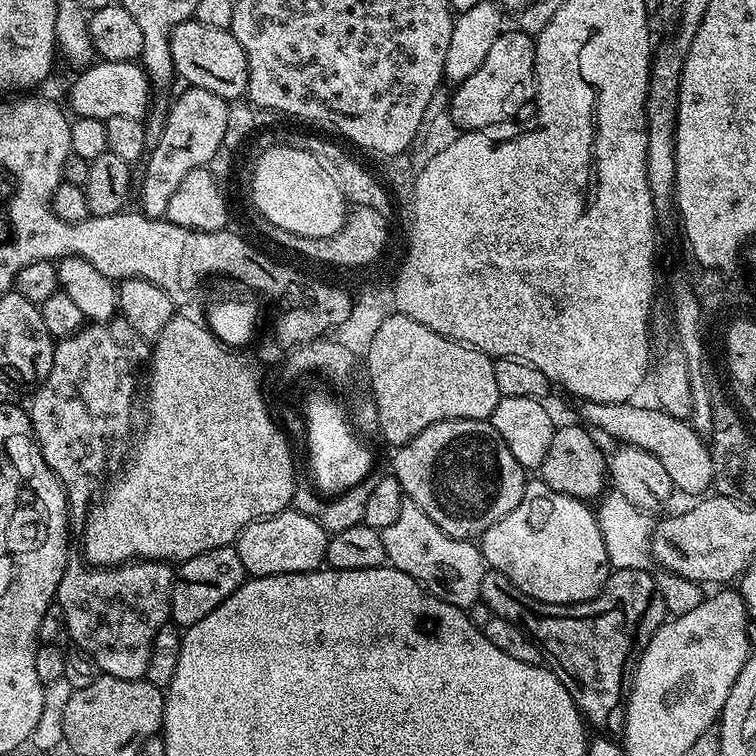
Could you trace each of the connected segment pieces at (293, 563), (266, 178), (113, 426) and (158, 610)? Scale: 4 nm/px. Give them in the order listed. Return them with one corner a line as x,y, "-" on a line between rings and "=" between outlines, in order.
285,510
277,516
266,516
247,524
236,537
234,545
238,558
242,558
242,566
249,577
277,576
278,574
294,574
295,572
314,572
325,563
324,555
328,549
329,533
314,520
295,510
=
287,146
268,148
256,160
252,168
252,200
251,207
267,218
276,227
290,231
292,234
304,235
306,238
327,238
338,234
346,219
346,197
342,194
337,177
315,156
306,150
298,150
=
113,318
107,324
85,323
73,336
56,340
54,362
44,383
32,396
32,432
40,448
46,466
60,479
68,499
68,515
71,523
83,525
94,497
105,483
104,471
112,456
112,447
132,432
132,415
136,412
136,371
140,363
150,356
149,341
143,340
122,318
=
80,558
69,559
62,574
62,582
58,582
54,601
62,606
67,639
72,639
71,643
75,647
86,650
103,675
127,680
143,678
150,662
154,634
158,634
163,624
169,623
172,614
173,579
173,565
163,560
137,560
118,564
115,568
98,568
89,566

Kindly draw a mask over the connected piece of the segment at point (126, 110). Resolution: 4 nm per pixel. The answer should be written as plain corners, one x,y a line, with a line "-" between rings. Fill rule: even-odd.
100,60
89,64
77,76
80,77
73,82
72,89
68,92
67,107
73,117
98,118
107,122
110,118
118,118
118,114
135,120
144,120
149,115
150,85
148,75
139,63
131,60
126,62

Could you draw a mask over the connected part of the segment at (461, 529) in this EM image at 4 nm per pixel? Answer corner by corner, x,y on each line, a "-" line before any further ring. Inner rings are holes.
443,420
434,426
426,426
422,434
399,445
395,452
391,471
402,486
405,497
418,502
418,506
434,518
441,530
459,540
483,536
487,528
494,526
498,518
510,514
510,510
514,510
524,497
526,470
518,458
510,454
510,446
498,438
498,430
494,430
488,420

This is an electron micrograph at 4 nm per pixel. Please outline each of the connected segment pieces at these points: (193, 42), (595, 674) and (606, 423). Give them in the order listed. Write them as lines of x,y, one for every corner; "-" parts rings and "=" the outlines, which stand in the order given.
194,18
174,26
169,34
170,58
174,58
177,77
185,85
210,90
210,94
218,94
223,100
236,102
247,93
248,67
246,54
242,46
238,46
238,38
226,28
206,26
=
617,568
609,575
604,588
594,598
577,604
551,604
538,602
538,598
530,598
530,594
518,590
518,586
510,582
510,578
506,578
500,572
488,570
482,578
479,603
485,604
491,615
506,618
506,622
514,622
518,630
522,630
535,642
543,663
562,682
562,686
566,686
581,716
593,729
597,728
597,733
607,734
612,738
623,733
624,703
634,665
666,616
664,600
660,596
655,575
652,577
644,568
=
585,400
579,405
581,416
579,419
589,429
597,433
605,432
610,439
616,440
615,442
630,444
654,454
654,458
662,462
666,474
670,474
670,482
677,493
685,492
686,495
692,496
691,498
703,497
713,487
715,474
711,450
705,437
697,432
688,420
674,418
663,412
659,406
643,408
636,403
619,404

